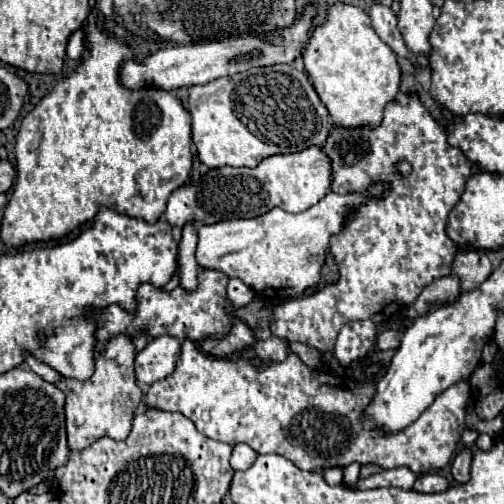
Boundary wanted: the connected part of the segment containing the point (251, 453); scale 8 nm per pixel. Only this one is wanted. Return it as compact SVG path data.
M235 444L231 454L231 466L233 470L247 470L257 458L257 452L247 444Z

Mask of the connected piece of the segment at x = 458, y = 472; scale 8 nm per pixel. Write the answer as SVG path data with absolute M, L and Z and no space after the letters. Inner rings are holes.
M463 448L457 452L455 460L453 460L453 478L459 482L459 484L465 484L467 478L469 478L469 466L471 466L471 448Z

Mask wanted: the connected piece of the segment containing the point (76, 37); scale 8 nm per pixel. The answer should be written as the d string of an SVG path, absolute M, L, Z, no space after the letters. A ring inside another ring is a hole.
M79 28L79 30L75 30L75 32L69 36L67 56L69 56L71 60L79 60L79 58L83 56L85 48L87 48L87 46L85 46L85 30Z

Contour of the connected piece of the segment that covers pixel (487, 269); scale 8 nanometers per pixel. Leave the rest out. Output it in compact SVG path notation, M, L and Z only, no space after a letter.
M465 248L457 254L453 274L459 276L461 288L465 292L477 290L491 274L491 262L483 250Z

